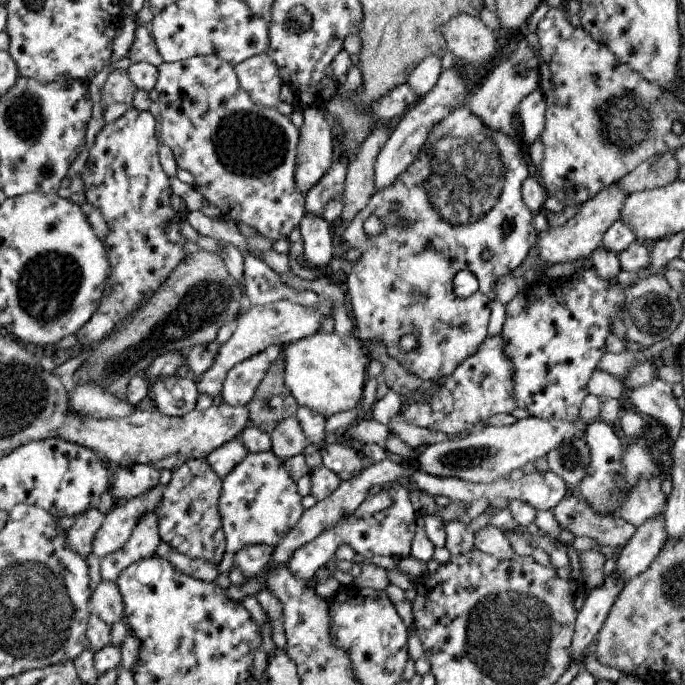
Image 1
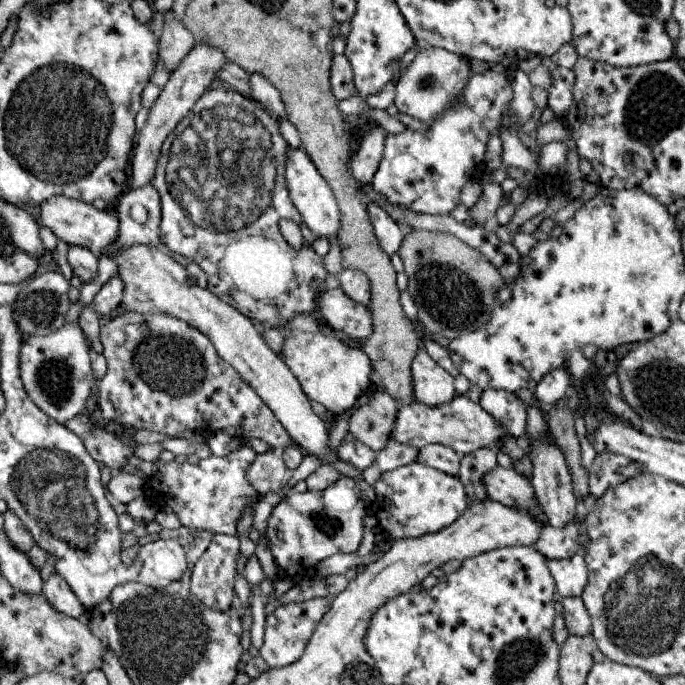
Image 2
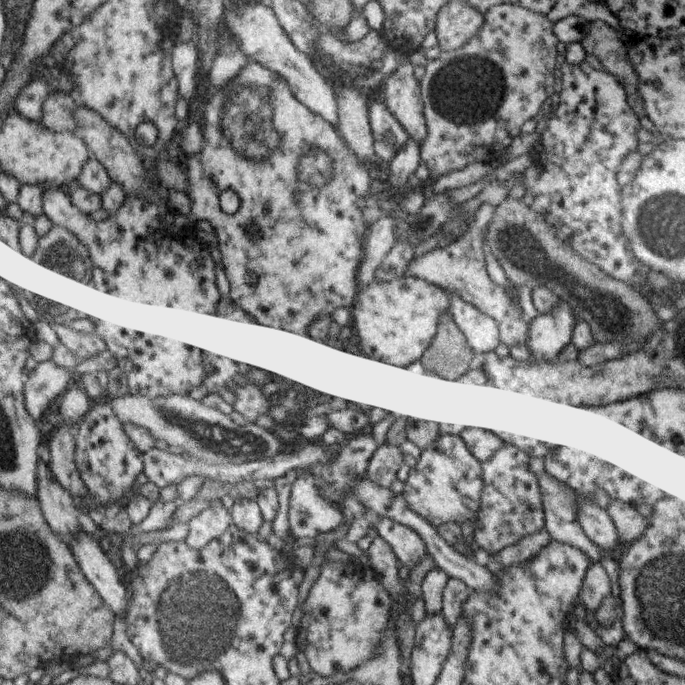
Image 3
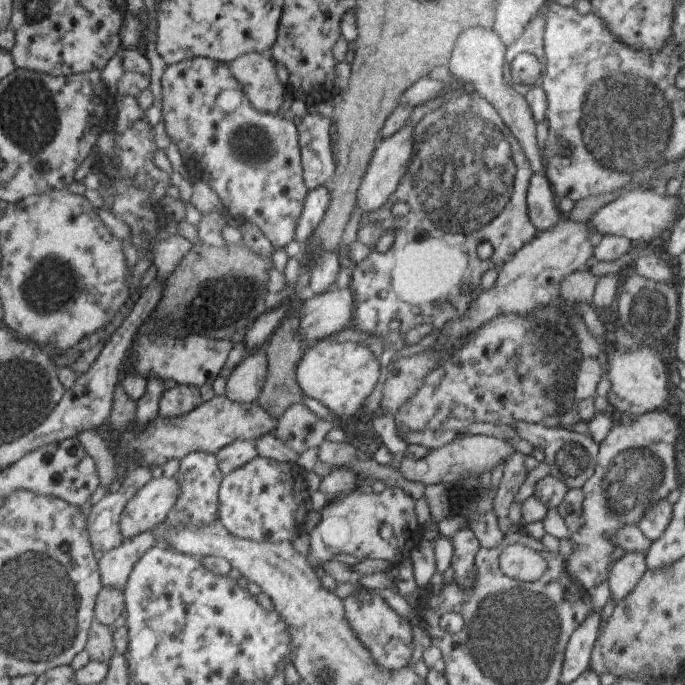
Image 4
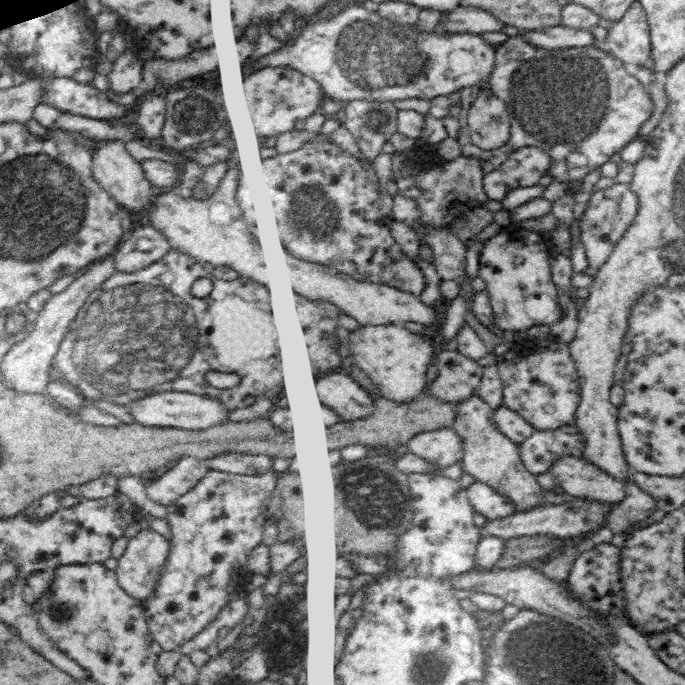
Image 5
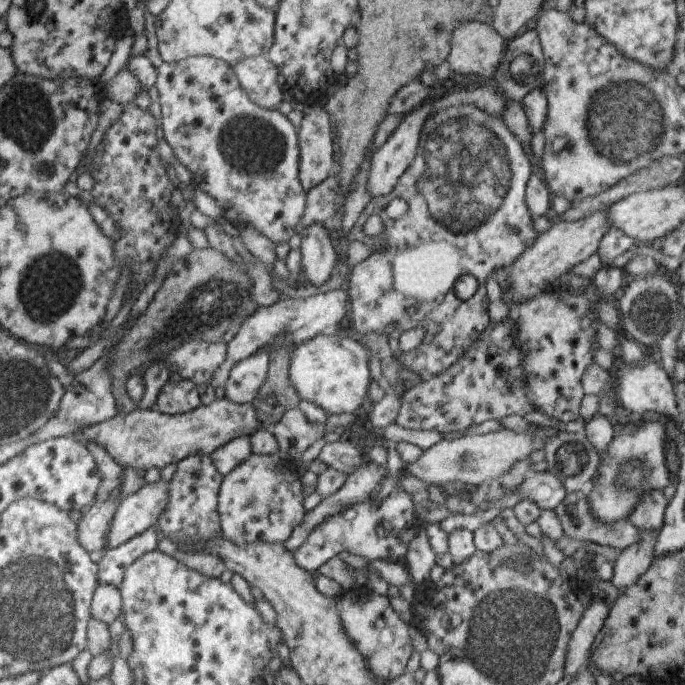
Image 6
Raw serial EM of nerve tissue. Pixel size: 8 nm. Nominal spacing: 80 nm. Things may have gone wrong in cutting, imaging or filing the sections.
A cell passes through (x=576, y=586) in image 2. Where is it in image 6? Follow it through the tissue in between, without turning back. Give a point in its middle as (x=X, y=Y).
(x=112, y=569)

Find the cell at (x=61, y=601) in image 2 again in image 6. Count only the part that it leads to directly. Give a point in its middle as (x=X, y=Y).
(x=632, y=561)

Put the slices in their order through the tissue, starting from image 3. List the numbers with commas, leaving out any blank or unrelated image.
3, 1, 6, 4, 5, 2

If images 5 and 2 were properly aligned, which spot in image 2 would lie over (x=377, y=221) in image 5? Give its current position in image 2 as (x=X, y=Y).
(x=205, y=420)

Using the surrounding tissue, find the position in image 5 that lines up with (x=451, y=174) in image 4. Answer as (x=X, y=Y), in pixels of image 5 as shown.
(x=142, y=348)

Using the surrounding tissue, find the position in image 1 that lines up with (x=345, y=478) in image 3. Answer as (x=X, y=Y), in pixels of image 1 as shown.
(x=359, y=495)

